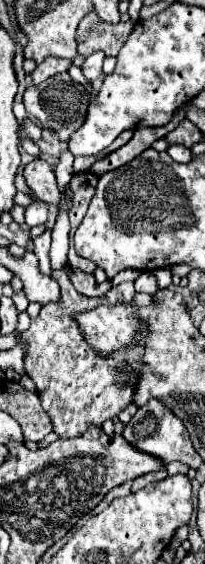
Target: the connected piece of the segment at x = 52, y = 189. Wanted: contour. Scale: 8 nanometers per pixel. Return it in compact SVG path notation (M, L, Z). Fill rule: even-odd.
M36 158L26 164L24 168L24 178L26 184L36 192L36 196L48 204L58 204L60 202L60 190L56 184L54 170L48 162Z

